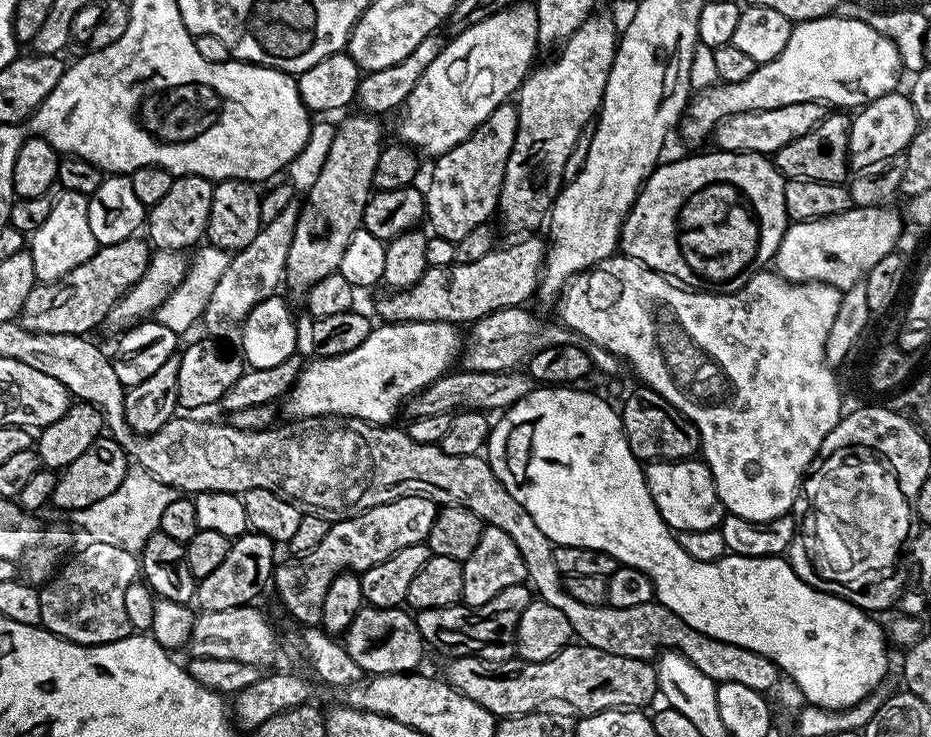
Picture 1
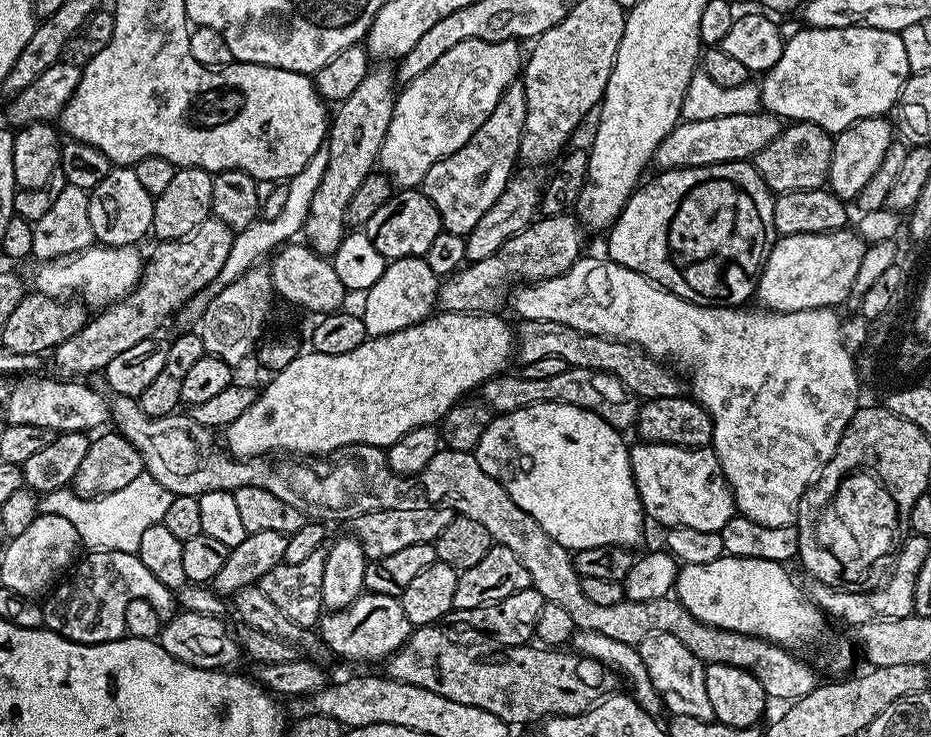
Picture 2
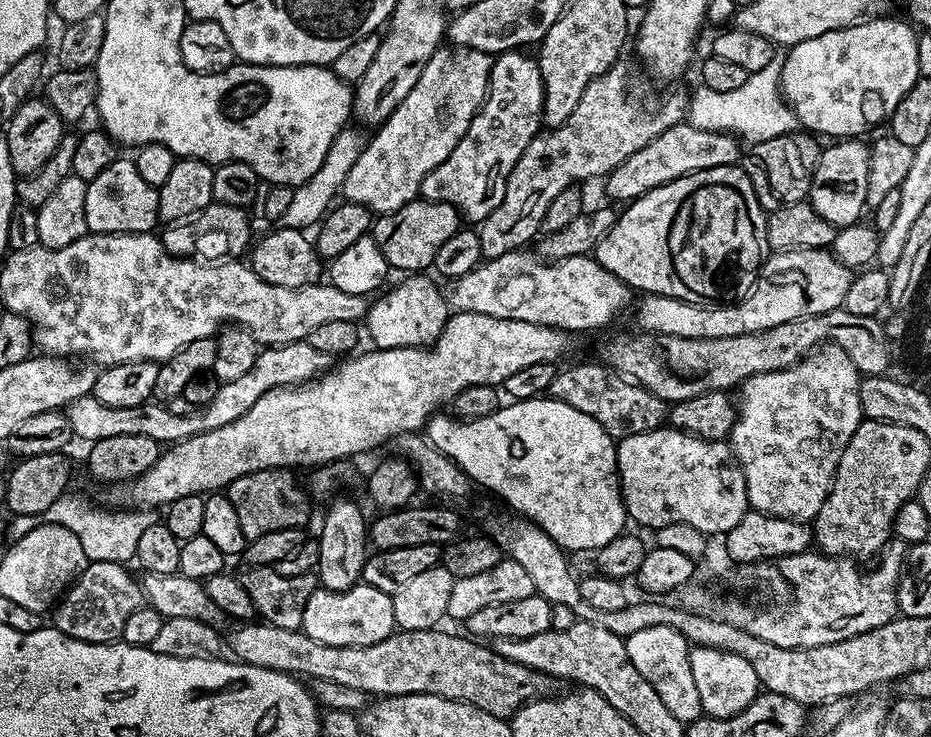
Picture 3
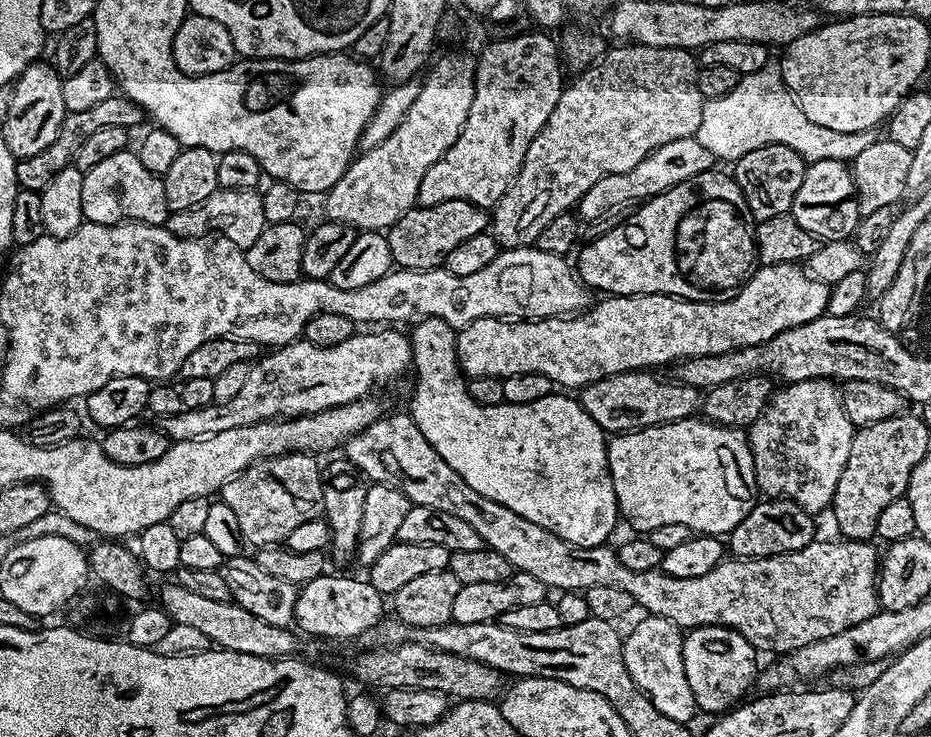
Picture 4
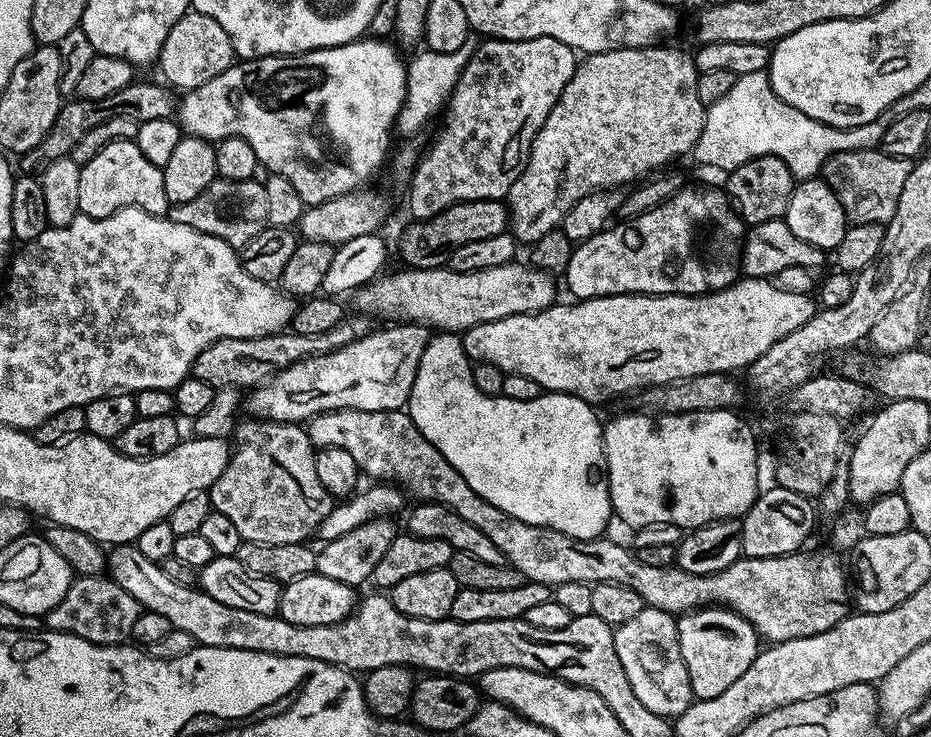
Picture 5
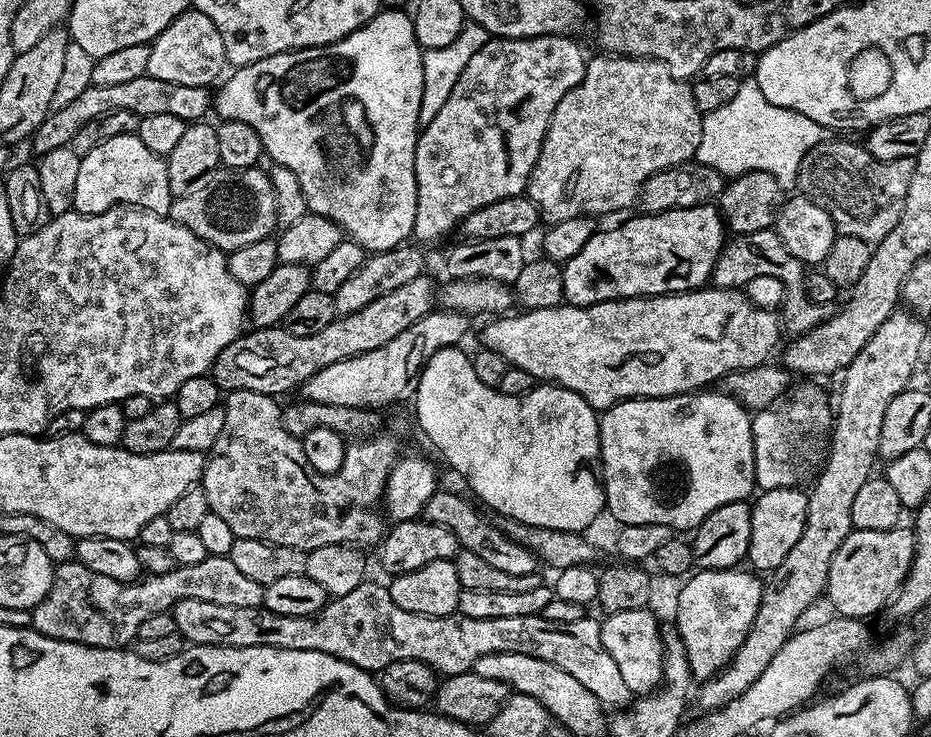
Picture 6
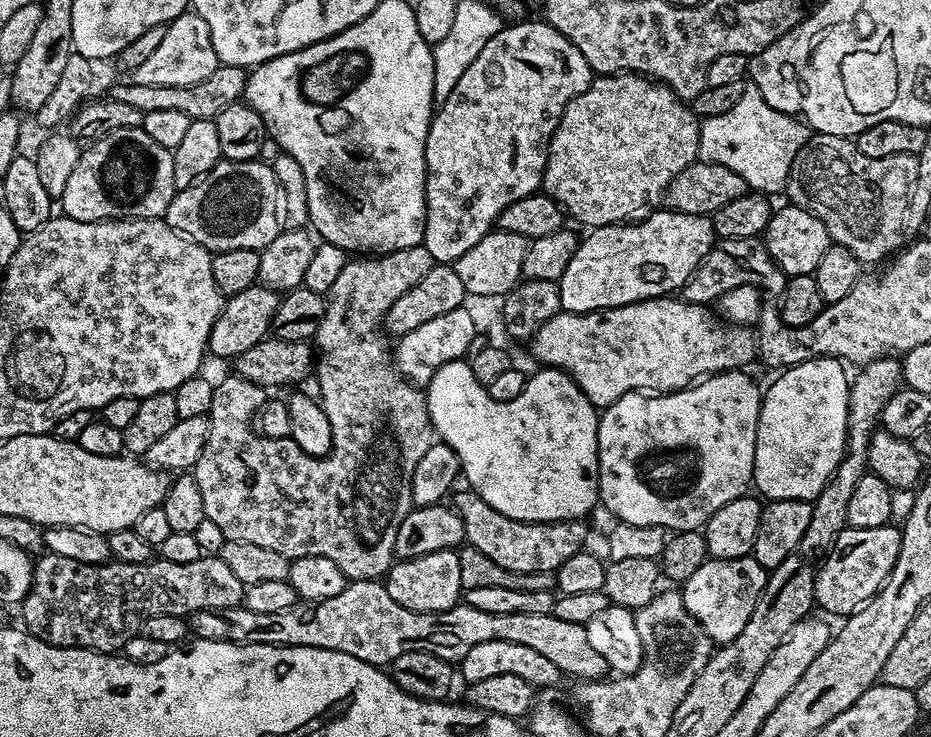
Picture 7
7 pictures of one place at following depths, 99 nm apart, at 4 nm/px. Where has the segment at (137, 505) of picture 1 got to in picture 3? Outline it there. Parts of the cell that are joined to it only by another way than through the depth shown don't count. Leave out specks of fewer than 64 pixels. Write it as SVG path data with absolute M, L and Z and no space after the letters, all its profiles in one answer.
M70 492L60 496L58 501L54 502L49 509L44 510L42 514L12 516L6 526L5 541L12 543L24 538L26 534L30 534L31 530L36 530L40 525L60 525L77 535L87 561L114 561L126 564L129 563L128 560L135 559L143 531L148 530L156 520L151 511L141 508L125 509L114 514L108 510L96 510L95 506L84 497Z

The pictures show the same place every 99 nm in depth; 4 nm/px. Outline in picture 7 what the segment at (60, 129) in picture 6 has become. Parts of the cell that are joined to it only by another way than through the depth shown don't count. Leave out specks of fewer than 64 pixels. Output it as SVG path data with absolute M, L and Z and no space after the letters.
M220 64L210 74L210 78L202 78L202 82L194 82L194 86L142 86L125 82L116 84L110 92L111 99L127 102L129 106L138 106L144 113L150 110L179 110L191 120L215 120L217 114L226 110L226 106L237 103L244 95L244 87L248 81L249 69Z

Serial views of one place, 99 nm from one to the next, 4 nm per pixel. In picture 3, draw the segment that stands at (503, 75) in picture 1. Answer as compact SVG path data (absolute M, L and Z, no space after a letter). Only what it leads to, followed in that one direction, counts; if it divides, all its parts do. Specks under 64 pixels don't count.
M437 48L430 62L426 62L422 78L414 82L414 90L410 90L410 94L406 94L404 101L390 114L390 118L386 118L383 124L373 131L376 133L365 143L358 162L350 166L350 174L346 174L346 182L342 189L343 199L350 204L366 206L373 214L393 212L417 199L426 174L430 174L434 166L446 162L450 150L458 146L458 142L464 137L470 122L482 106L484 95L488 93L492 62L493 57L489 53L479 52L473 48Z

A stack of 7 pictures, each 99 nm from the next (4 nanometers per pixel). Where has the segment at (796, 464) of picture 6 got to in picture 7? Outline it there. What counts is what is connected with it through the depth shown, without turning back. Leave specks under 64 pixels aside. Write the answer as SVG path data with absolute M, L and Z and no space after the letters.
M819 356L783 369L780 377L763 389L752 484L765 501L815 500L844 461L850 387L844 368L835 356Z

